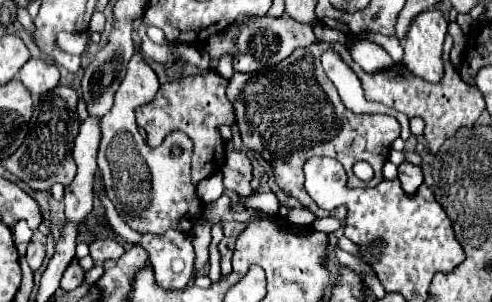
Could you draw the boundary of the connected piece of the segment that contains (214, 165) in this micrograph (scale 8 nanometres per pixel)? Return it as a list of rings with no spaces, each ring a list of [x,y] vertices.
[[[208,70],[204,74],[186,76],[174,82],[166,82],[160,86],[156,98],[140,106],[140,128],[148,134],[148,146],[156,148],[170,132],[184,132],[192,144],[192,182],[198,186],[200,180],[212,176],[224,166],[226,160],[226,142],[222,140],[218,126],[234,122],[234,110],[226,98],[228,80],[224,80],[216,70]]]

